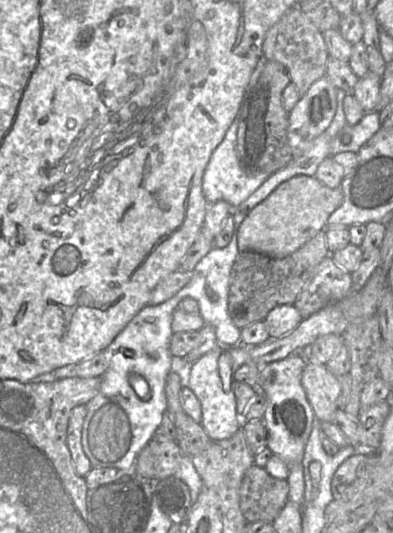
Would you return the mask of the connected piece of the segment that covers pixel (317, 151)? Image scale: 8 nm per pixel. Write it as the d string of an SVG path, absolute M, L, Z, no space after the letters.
M338 106L329 127L311 144L311 147L293 158L282 170L271 175L250 197L235 208L230 216L233 224L243 221L247 214L264 201L279 185L299 175L315 176L319 165L330 156L329 147L337 134L348 125L343 108Z

